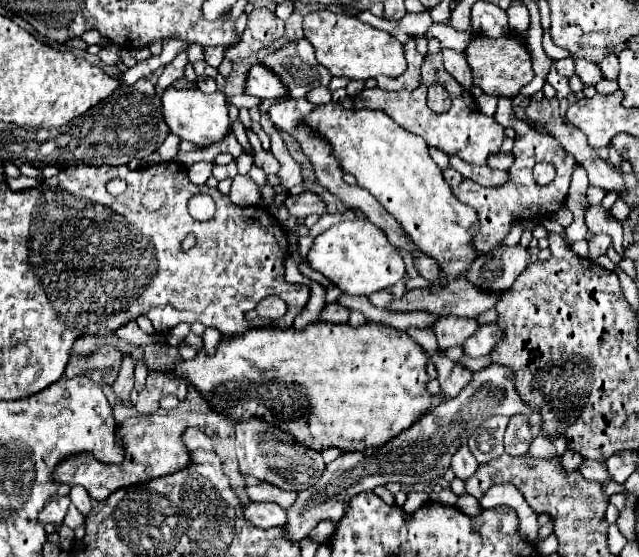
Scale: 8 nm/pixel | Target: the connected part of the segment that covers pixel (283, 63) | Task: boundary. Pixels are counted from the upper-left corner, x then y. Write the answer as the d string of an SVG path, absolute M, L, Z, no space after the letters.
M307 39L285 43L279 51L267 55L263 65L275 71L293 97L305 97L317 85L329 85L333 75L317 63L313 47Z

